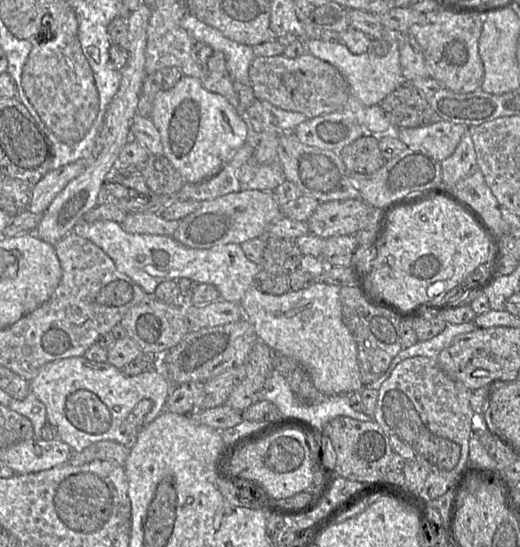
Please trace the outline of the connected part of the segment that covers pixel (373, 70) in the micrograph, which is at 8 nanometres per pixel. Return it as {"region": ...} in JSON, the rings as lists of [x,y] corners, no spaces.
{"region":[[[320,38],[311,39],[305,46],[307,53],[335,66],[345,77],[349,85],[350,96],[357,98],[365,105],[380,104],[404,80],[396,40],[390,41],[389,51],[384,56],[379,56],[372,51],[356,55],[351,53],[342,42],[330,43]]]}

